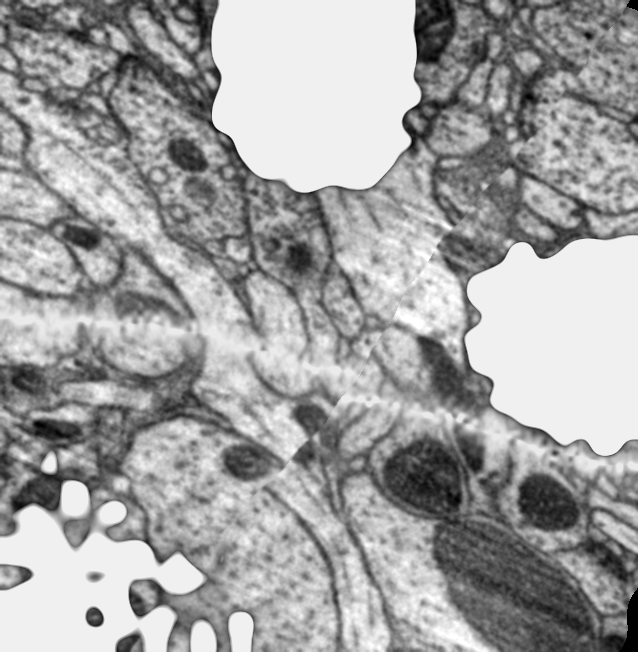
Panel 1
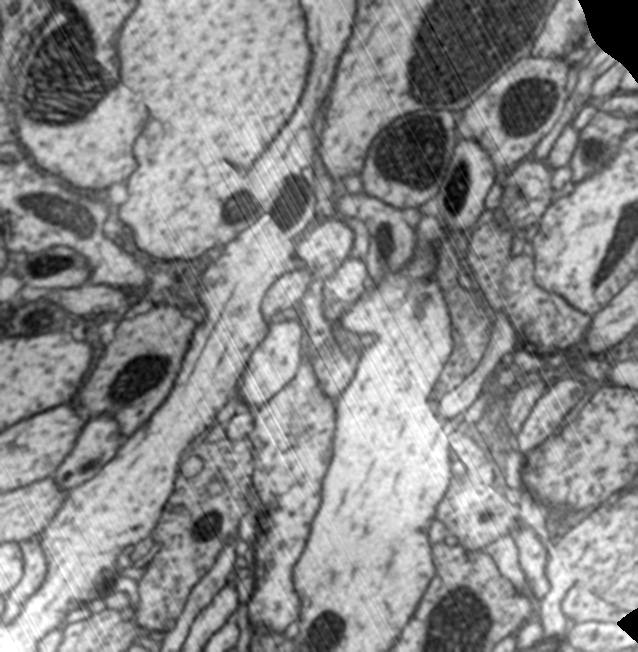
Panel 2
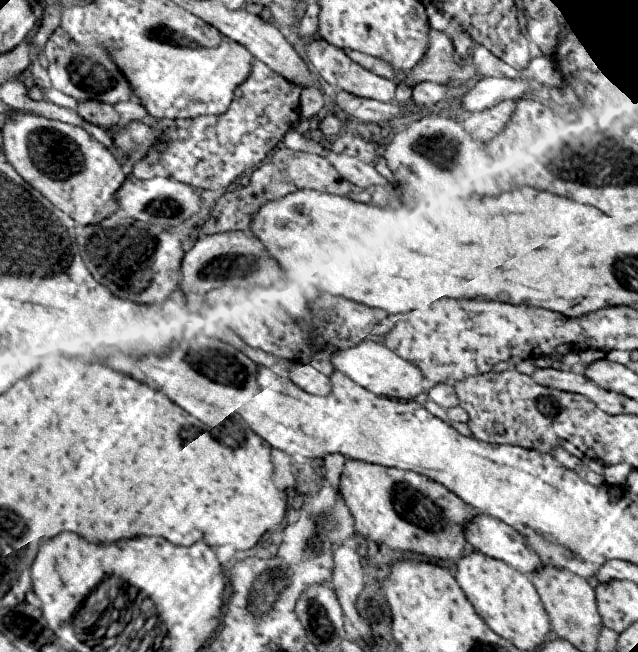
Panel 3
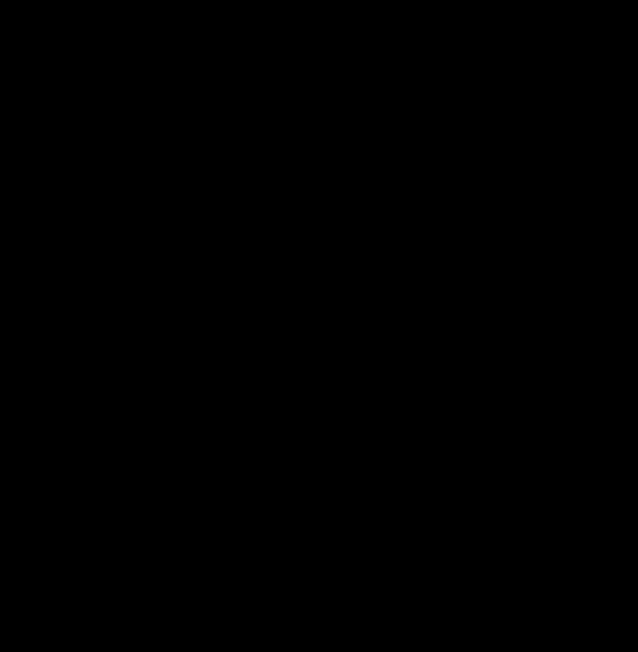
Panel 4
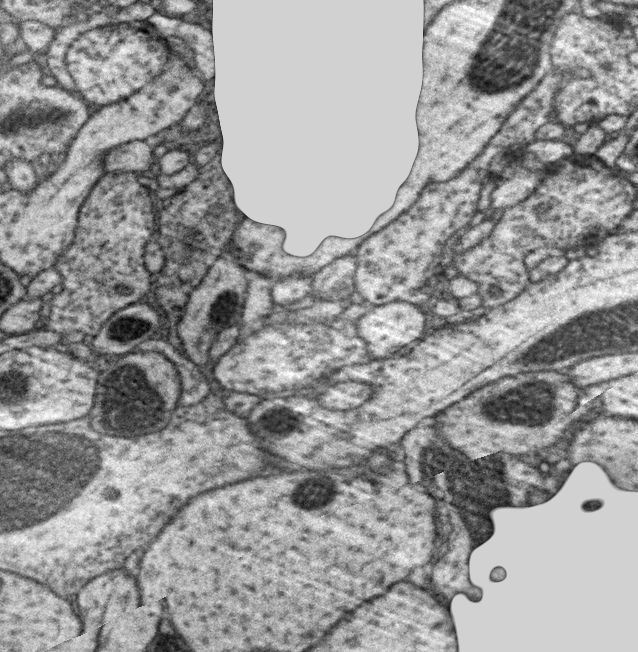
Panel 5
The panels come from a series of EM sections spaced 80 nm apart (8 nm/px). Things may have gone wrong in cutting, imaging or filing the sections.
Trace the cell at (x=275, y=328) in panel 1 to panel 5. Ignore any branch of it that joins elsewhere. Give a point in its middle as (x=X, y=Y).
(x=386, y=328)

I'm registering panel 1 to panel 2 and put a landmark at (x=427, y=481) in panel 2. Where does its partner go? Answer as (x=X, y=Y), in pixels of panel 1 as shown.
(x=411, y=165)

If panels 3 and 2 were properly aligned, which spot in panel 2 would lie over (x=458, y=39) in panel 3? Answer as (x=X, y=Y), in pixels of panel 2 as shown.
(x=568, y=522)

